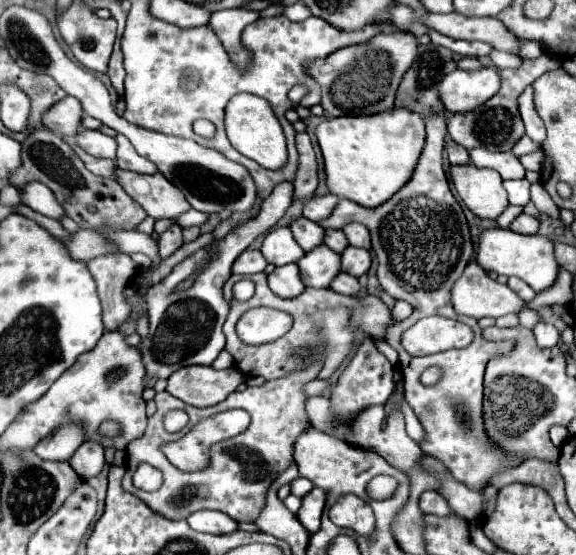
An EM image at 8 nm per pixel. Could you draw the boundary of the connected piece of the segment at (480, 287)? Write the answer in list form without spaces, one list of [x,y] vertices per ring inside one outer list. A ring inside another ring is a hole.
[[[469,262],[467,268],[463,270],[461,278],[455,282],[455,286],[451,290],[451,302],[453,302],[457,314],[471,316],[471,318],[483,318],[483,316],[499,318],[499,316],[505,316],[509,312],[517,312],[519,314],[519,322],[525,328],[533,328],[539,322],[539,314],[535,310],[525,308],[525,302],[509,286],[499,284],[497,280],[491,280],[477,262]]]

